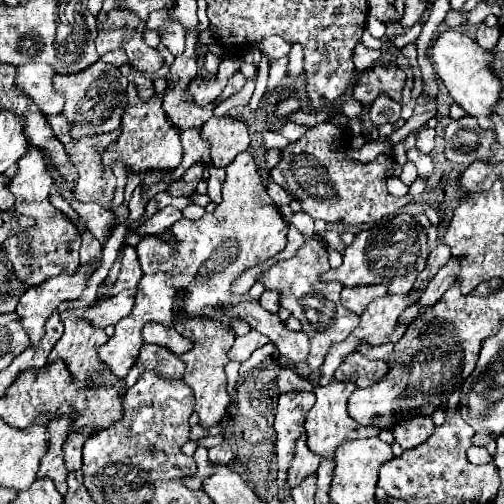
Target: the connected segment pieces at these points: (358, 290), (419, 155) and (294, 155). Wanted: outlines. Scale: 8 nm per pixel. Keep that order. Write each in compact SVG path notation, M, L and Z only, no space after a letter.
M355 286L355 288L343 288L341 302L347 310L355 314L363 314L363 310L375 300L387 294L387 286Z
M411 148L411 150L407 150L407 158L417 166L419 176L429 176L433 172L433 160L429 154L425 154L417 148Z
M321 122L309 128L301 140L281 150L279 164L271 168L269 176L303 206L305 214L333 224L375 224L413 200L411 194L395 198L387 192L387 170L395 164L391 156L381 154L373 162L359 162L347 156L349 148L351 134L347 126Z

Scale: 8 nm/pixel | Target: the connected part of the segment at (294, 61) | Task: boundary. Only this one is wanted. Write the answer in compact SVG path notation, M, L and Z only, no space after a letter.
M293 44L289 52L289 72L287 76L299 76L303 72L303 46Z

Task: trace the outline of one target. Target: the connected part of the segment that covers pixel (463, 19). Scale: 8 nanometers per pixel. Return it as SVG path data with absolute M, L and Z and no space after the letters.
M449 10L449 14L445 16L445 26L447 28L459 28L459 26L463 26L463 24L467 24L467 16L469 16L469 12L465 12L465 10Z

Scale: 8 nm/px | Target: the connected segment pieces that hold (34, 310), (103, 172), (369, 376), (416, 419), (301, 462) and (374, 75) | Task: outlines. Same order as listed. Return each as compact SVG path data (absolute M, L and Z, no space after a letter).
M99 256L95 262L79 264L79 268L73 274L59 274L53 278L47 278L39 286L31 286L17 304L17 314L23 318L23 328L27 330L31 338L31 346L37 346L43 332L45 332L45 320L51 316L51 312L63 302L63 300L77 300L81 292L87 288L89 272L93 268L101 266L103 256Z
M55 114L51 118L45 118L47 124L51 126L55 138L65 146L67 154L69 154L69 160L73 162L73 166L79 170L79 178L75 180L75 194L81 202L97 202L101 206L107 206L113 198L113 192L115 192L115 176L109 168L103 166L103 154L107 152L107 148L119 138L119 130L113 130L109 134L99 134L99 136L85 136L85 138L79 138L75 140L71 136L71 130L69 130L69 122L67 122L67 116L65 114Z
M361 352L345 356L341 366L335 370L335 380L355 382L359 388L367 388L387 376L389 366L383 360L369 360Z
M423 414L397 420L391 426L391 432L393 432L395 440L401 444L401 448L419 446L419 442L427 440L431 430L433 430L433 420L431 420L431 416L423 416Z
M301 434L295 440L295 452L293 452L293 460L289 464L289 478L287 478L289 486L297 486L303 480L303 476L315 472L319 466L319 456L309 450L305 440L307 440L305 434Z
M379 64L365 70L359 76L359 80L353 86L353 96L363 106L371 104L381 92L389 94L395 102L401 102L405 82L407 82L407 76L403 70L391 64Z

